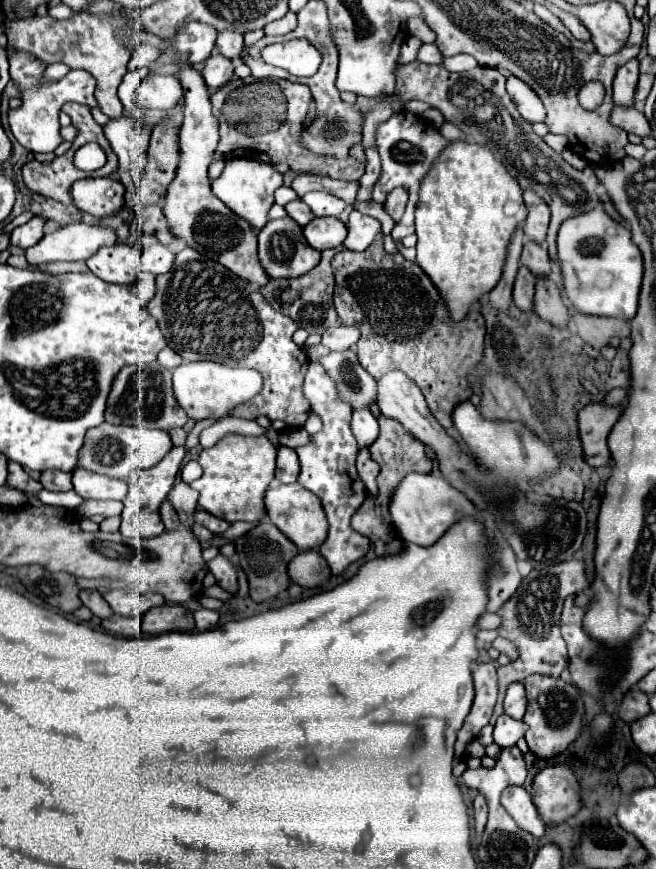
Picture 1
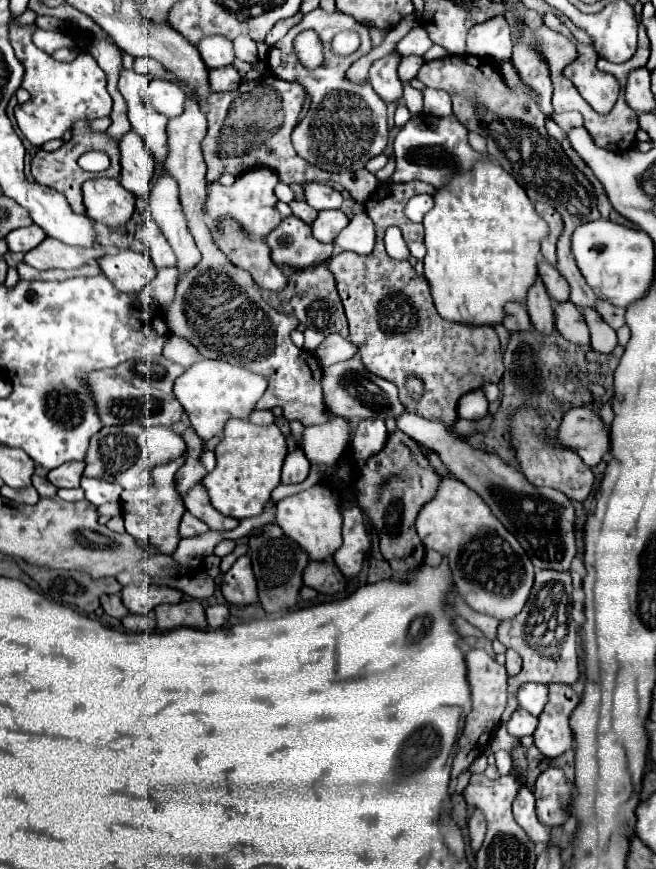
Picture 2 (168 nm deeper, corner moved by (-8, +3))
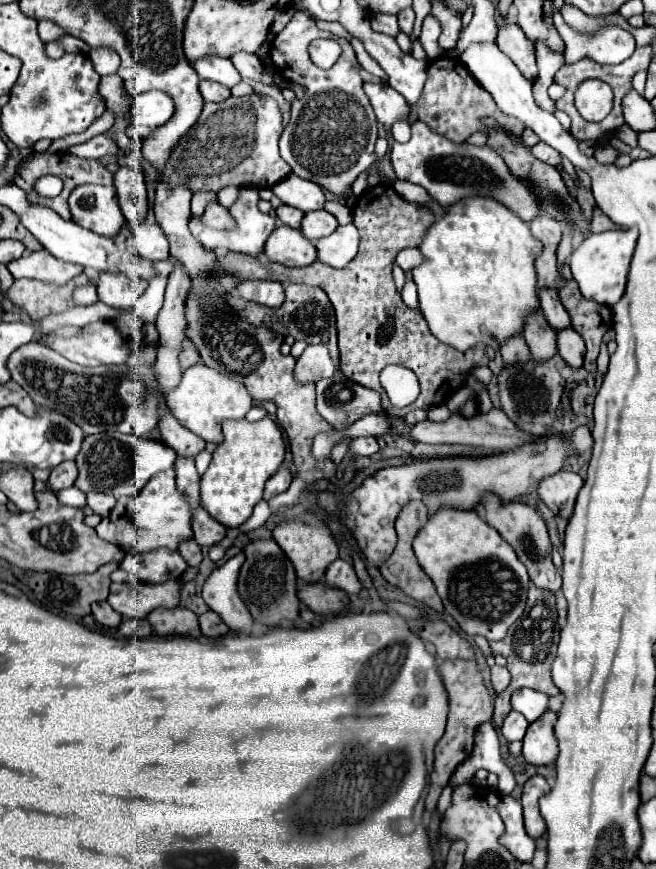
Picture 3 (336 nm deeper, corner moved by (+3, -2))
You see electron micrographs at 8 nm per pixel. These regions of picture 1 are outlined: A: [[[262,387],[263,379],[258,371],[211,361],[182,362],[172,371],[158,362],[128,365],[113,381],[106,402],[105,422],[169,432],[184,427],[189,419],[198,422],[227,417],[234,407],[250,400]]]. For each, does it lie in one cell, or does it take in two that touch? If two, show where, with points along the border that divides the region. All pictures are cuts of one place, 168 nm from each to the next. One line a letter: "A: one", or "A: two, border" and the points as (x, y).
A: two, border (172, 371), (173, 394), (189, 418)

